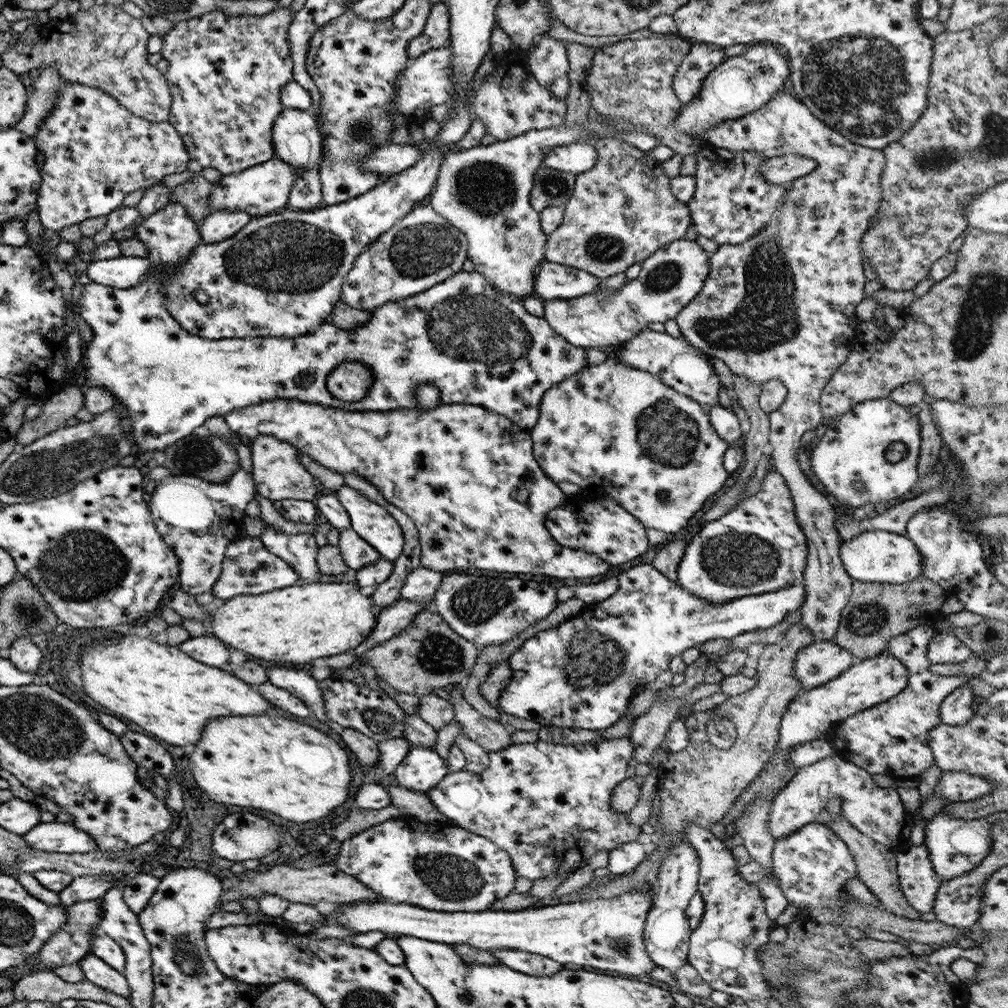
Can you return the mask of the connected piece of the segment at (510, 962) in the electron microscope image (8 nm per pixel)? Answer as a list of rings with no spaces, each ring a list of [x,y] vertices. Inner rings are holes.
[[[489,950],[499,964],[515,972],[522,972],[529,976],[551,976],[565,966],[539,954],[531,954],[522,950]]]

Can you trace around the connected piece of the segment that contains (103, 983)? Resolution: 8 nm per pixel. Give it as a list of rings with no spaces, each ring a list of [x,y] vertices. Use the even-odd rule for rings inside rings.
[[[89,952],[80,959],[79,966],[85,980],[129,999],[130,988],[122,973]]]

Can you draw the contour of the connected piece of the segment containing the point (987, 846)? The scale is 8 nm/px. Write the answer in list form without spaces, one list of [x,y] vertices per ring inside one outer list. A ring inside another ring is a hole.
[[[941,809],[931,819],[925,820],[924,839],[922,844],[926,846],[928,859],[934,874],[942,881],[971,873],[977,865],[990,853],[992,840],[989,827],[993,820],[986,819],[985,822],[978,820],[965,821],[954,818]]]

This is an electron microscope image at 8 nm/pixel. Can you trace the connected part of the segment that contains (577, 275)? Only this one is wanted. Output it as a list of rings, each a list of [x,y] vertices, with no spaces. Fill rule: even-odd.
[[[547,261],[537,265],[532,280],[534,295],[543,301],[591,294],[599,284],[602,280],[588,272]]]

